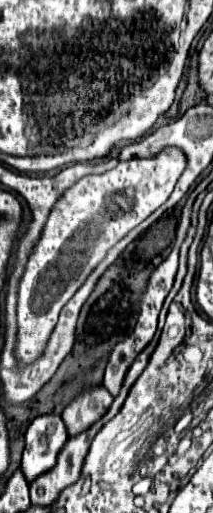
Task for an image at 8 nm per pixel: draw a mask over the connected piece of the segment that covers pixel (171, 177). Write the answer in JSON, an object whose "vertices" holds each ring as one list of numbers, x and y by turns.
{"vertices":[[168,147,154,159,130,159,102,175,86,175,62,195,46,221,20,281,16,343,20,365,30,365,42,355,60,309,82,287,106,253,170,197,184,167,186,157,182,151]]}

